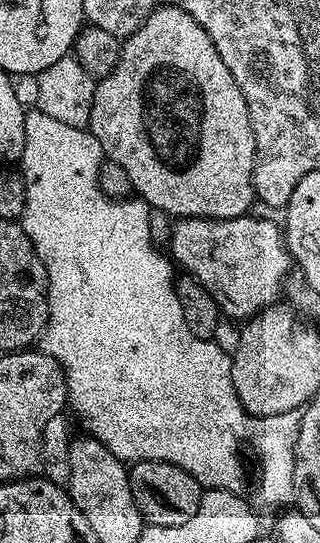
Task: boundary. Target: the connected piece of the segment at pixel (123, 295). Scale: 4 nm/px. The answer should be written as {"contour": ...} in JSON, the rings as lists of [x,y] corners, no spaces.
{"contour":[[[33,107],[25,115],[25,146],[19,162],[19,172],[25,178],[25,211],[19,224],[25,228],[43,267],[47,271],[49,280],[49,323],[41,335],[39,348],[41,352],[51,355],[63,367],[65,382],[69,388],[68,404],[85,420],[90,434],[101,441],[113,452],[120,461],[132,463],[135,461],[166,461],[191,475],[201,484],[202,490],[218,489],[240,494],[245,485],[245,465],[241,462],[241,448],[250,445],[257,461],[261,464],[260,480],[268,485],[269,493],[277,493],[277,481],[281,481],[281,504],[288,506],[294,500],[293,480],[295,479],[295,459],[297,458],[297,440],[301,426],[302,410],[287,411],[279,415],[253,417],[241,406],[241,401],[235,395],[235,387],[231,383],[231,363],[233,362],[230,350],[217,345],[216,340],[204,341],[196,338],[188,330],[184,322],[183,307],[177,298],[174,266],[170,258],[160,253],[149,230],[148,205],[140,199],[133,201],[112,201],[105,197],[101,190],[101,161],[103,154],[101,145],[88,128],[68,126],[45,114],[38,107]]]}

